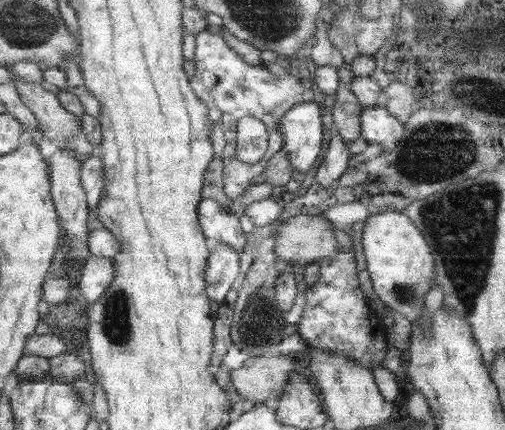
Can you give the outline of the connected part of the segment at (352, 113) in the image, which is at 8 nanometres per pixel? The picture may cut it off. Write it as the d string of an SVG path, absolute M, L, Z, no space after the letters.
M349 85L340 87L335 99L334 119L337 131L347 145L351 146L354 140L363 136L362 118L367 108Z

